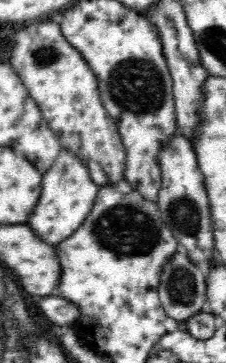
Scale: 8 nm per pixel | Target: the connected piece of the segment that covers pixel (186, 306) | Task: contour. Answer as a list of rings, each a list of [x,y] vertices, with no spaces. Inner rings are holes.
[[[182,250],[175,254],[167,263],[163,273],[161,273],[161,281],[158,289],[158,297],[167,317],[186,323],[187,319],[192,318],[197,313],[201,313],[206,303],[207,286],[206,270],[195,266],[189,260],[185,251]]]

